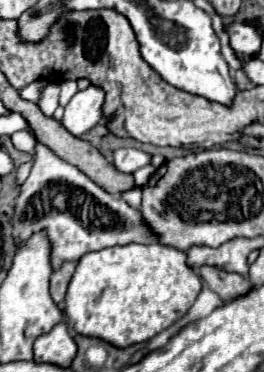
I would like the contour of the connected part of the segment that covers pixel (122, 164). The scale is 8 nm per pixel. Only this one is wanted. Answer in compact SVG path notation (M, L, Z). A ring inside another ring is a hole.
M118 149L114 151L114 165L122 173L134 173L136 169L148 165L152 161L152 155L140 149Z

